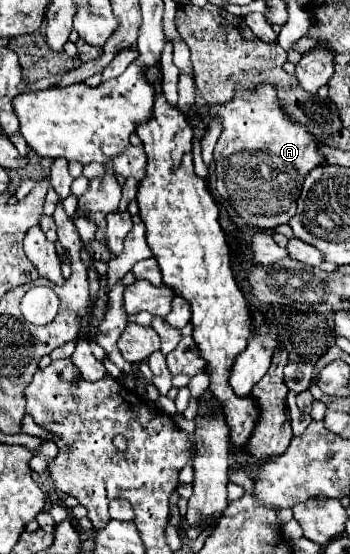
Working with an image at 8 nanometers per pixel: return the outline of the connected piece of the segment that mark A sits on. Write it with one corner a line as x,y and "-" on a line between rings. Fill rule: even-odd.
270,82
256,84
254,90
238,84
232,102
222,106
212,106
210,114
222,118
222,134
214,148
214,164
216,164
216,192
224,200
232,204
238,216
256,228
272,230
278,224
286,224
296,214
296,200
300,196
300,182
314,168
324,164
324,156
320,154
320,142
308,134
306,126
292,122
292,118
278,104
276,88

